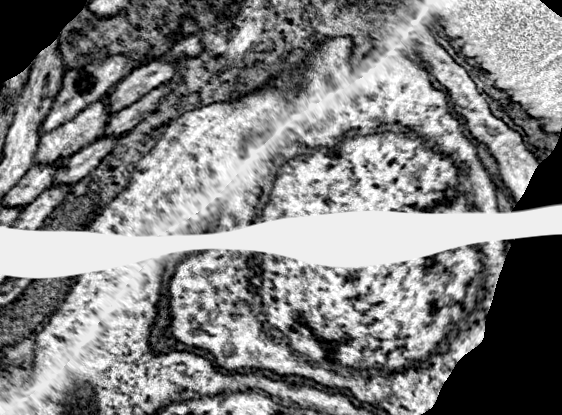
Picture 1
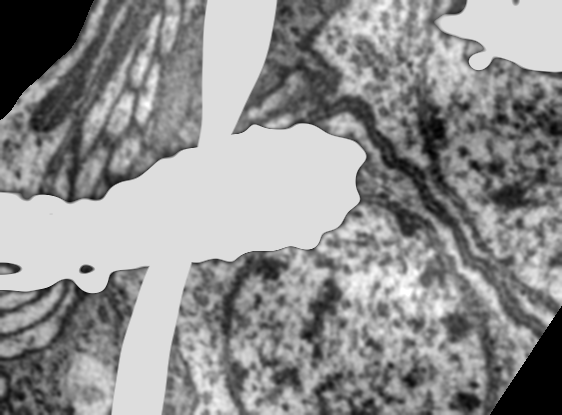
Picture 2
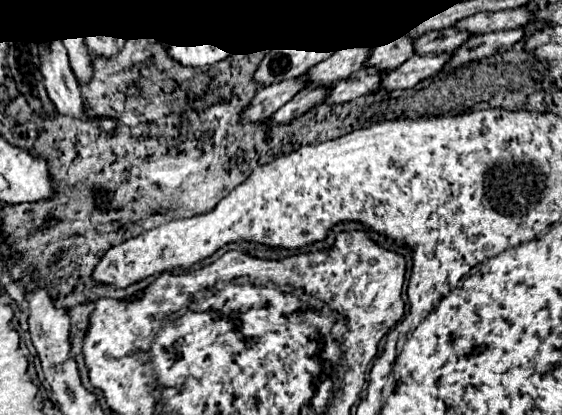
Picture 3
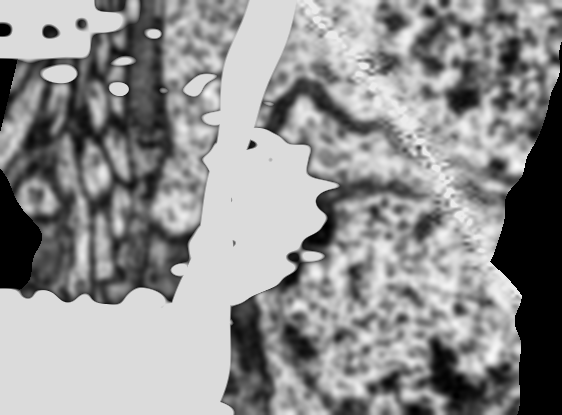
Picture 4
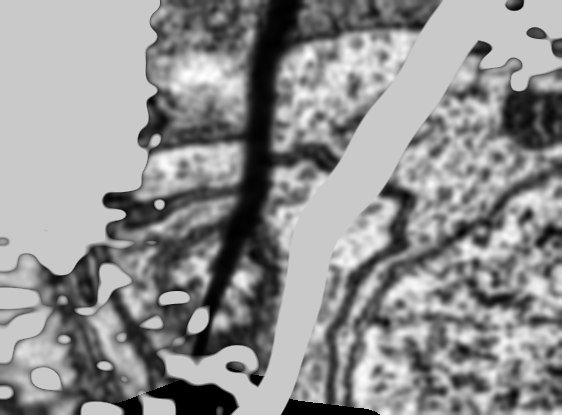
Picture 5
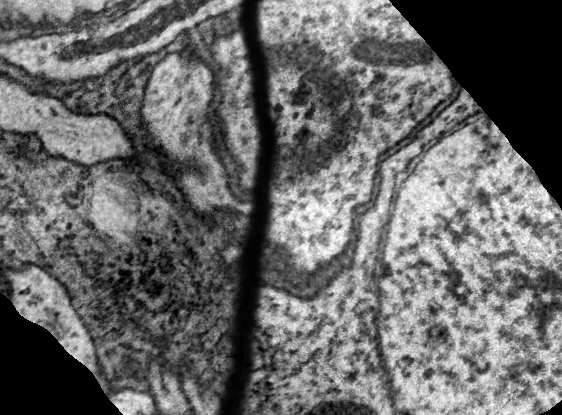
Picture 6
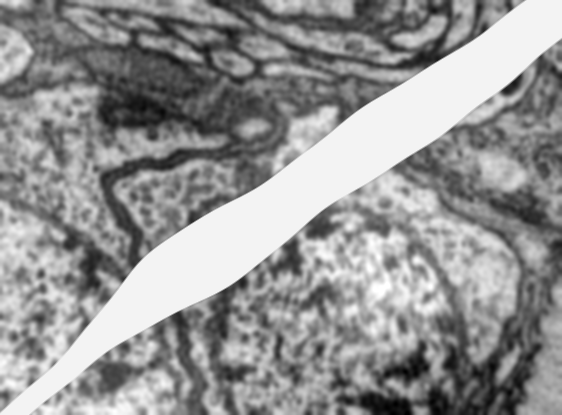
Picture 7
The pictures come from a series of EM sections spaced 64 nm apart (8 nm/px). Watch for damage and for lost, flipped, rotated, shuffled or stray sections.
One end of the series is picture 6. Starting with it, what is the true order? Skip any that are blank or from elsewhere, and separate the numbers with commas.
6, 5, 3, 1, 4, 7, 2

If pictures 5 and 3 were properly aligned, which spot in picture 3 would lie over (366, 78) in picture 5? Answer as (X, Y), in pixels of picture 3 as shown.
(379, 167)

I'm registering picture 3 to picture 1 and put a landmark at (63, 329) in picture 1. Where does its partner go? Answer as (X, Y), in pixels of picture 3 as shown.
(456, 133)

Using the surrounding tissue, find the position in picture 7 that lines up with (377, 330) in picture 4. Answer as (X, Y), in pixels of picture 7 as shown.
(360, 343)

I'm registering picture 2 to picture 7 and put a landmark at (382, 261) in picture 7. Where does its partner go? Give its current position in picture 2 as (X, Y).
(268, 353)

